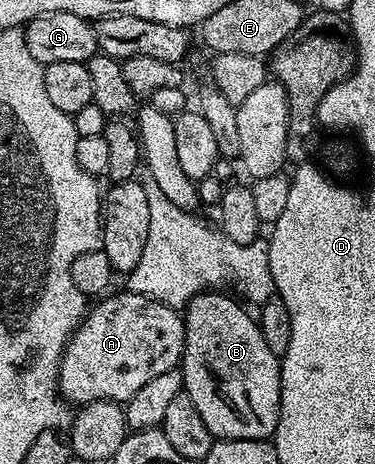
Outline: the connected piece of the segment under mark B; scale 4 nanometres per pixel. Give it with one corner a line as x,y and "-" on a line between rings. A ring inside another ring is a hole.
205,292
194,296
183,307
183,393
188,394
190,400
194,400
194,408
198,408
206,428
210,428
210,432
217,439
268,440
275,435
280,419
280,358
270,352
270,348
266,348
266,340
262,340
257,319
253,315
251,318
243,310
245,307
237,302
227,298
224,292

